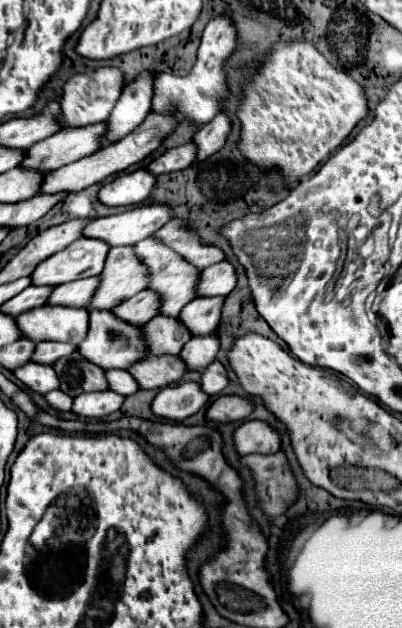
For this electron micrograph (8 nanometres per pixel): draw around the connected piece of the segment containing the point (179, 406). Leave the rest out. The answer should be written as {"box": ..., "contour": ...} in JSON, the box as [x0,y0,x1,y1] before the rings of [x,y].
{"box":[151,382,209,422],"contour":[[[183,382],[175,386],[165,386],[153,400],[151,408],[157,416],[181,422],[195,414],[209,402],[209,394],[203,392],[199,382]]]}

